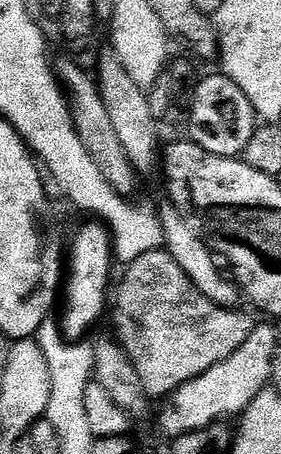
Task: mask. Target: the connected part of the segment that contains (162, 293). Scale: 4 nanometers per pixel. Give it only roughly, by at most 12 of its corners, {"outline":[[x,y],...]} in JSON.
{"outline":[[167,249],[127,264],[110,311],[149,396],[226,361],[254,319]]}

